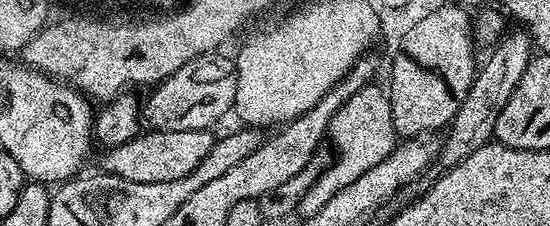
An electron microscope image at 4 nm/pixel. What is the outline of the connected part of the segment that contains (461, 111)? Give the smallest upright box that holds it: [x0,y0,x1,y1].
[440,31,532,169]

